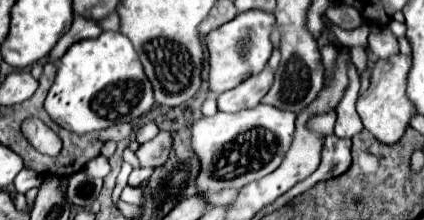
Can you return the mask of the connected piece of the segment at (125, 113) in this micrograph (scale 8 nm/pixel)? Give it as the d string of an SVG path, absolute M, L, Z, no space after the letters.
M103 32L99 38L73 44L57 64L57 76L45 100L53 122L73 134L105 130L121 122L133 122L153 108L153 88L143 72L139 56L121 32Z

